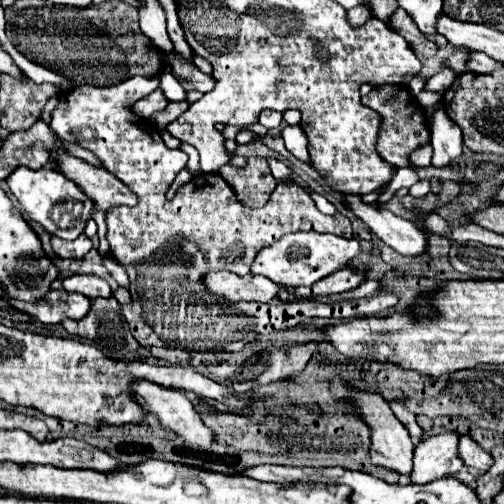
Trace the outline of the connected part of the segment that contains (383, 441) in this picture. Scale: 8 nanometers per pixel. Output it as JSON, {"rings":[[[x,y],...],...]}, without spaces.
{"rings":[[[353,394],[355,402],[357,402],[357,410],[359,414],[369,422],[373,434],[371,434],[371,448],[369,448],[369,460],[375,466],[383,466],[389,470],[395,470],[401,476],[411,476],[413,470],[413,442],[409,438],[409,432],[405,430],[405,426],[397,420],[397,416],[393,414],[391,406],[387,404],[387,400],[379,394]]]}

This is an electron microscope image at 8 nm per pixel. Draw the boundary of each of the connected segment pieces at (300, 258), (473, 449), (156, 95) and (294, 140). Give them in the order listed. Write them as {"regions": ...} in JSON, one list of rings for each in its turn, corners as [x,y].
{"regions":[[[[293,232],[281,242],[275,242],[273,246],[265,246],[261,250],[251,266],[253,274],[271,278],[273,282],[281,282],[285,286],[311,286],[317,280],[337,272],[343,268],[349,260],[361,254],[361,244],[357,238],[341,238],[335,234],[317,234],[317,232]]],[[[469,434],[461,436],[459,440],[459,456],[465,462],[465,466],[471,466],[483,472],[493,466],[493,456],[487,450],[483,450]]],[[[155,90],[155,92],[147,94],[145,98],[137,100],[137,102],[133,104],[133,112],[135,112],[139,118],[145,118],[145,120],[147,120],[147,118],[151,118],[155,112],[163,110],[167,104],[169,104],[169,102],[167,102],[167,98],[163,96],[163,92],[161,92],[161,90]]],[[[285,126],[281,136],[283,136],[283,142],[291,154],[295,154],[303,162],[309,162],[307,138],[305,138],[305,132],[301,130],[301,126]]]]}

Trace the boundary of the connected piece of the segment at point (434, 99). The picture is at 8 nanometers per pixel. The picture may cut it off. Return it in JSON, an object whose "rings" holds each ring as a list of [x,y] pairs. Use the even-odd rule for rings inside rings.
{"rings":[[[422,90],[416,96],[416,98],[417,98],[417,102],[419,102],[421,106],[432,107],[441,101],[442,95],[437,92],[430,92],[430,91]]]}

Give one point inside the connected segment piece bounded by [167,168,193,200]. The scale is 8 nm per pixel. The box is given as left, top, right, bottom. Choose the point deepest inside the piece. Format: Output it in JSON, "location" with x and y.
{"location":[184,176]}

